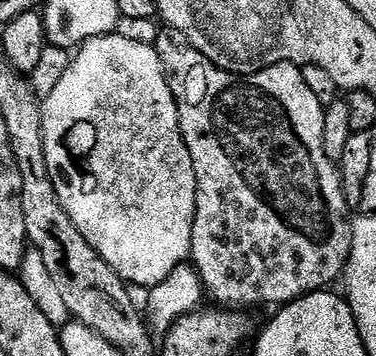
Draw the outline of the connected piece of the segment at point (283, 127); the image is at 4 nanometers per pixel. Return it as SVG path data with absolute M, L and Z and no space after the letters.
M162 26L157 33L155 44L161 64L165 70L167 81L171 85L171 93L177 102L179 109L179 121L183 141L191 153L191 161L195 165L195 177L197 178L197 212L193 222L191 233L191 263L201 274L201 281L206 292L209 291L218 299L218 304L229 309L249 309L245 307L257 307L260 303L277 303L284 305L293 303L312 291L332 288L333 282L340 280L345 274L345 266L349 263L349 254L353 244L353 219L349 210L349 202L345 196L345 188L341 182L341 168L325 151L323 145L323 121L325 120L326 104L311 93L311 85L303 77L301 68L296 63L280 63L271 65L259 73L248 76L247 81L219 69L179 29Z

